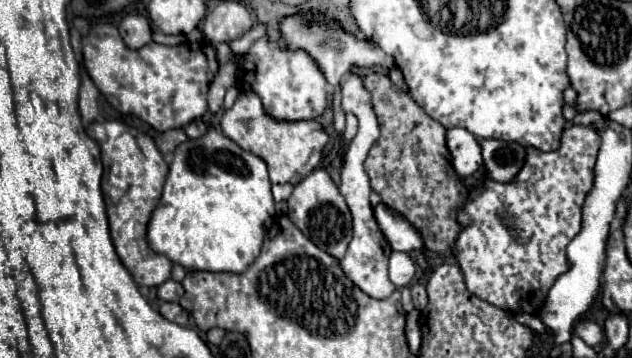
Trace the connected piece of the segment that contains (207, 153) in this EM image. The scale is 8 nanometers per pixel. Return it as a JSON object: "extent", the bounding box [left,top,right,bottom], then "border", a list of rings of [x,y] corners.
{"extent":[146,127,276,273],"border":[[[210,127],[200,139],[188,139],[174,149],[174,161],[170,165],[162,201],[150,215],[146,239],[154,253],[166,255],[172,263],[178,263],[188,271],[242,273],[258,257],[264,235],[269,224],[276,220],[275,216],[266,163]]]}

